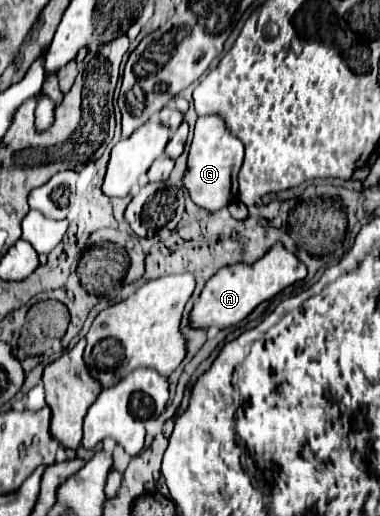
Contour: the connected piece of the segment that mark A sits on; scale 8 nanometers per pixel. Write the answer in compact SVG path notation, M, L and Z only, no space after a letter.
M277 242L263 258L259 258L253 264L237 262L233 266L221 268L203 288L199 300L195 302L191 310L191 324L195 328L229 328L233 324L239 324L243 318L247 318L261 302L273 298L283 288L291 286L297 280L303 280L307 276L307 268L293 252L289 252L283 242Z

